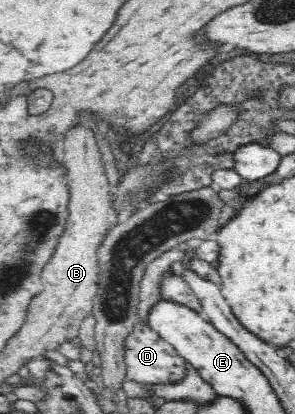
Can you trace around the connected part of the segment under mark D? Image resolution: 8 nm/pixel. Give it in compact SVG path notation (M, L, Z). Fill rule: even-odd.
M136 323L131 335L125 339L126 379L147 384L179 383L187 377L186 361L179 352L159 332L148 324Z

